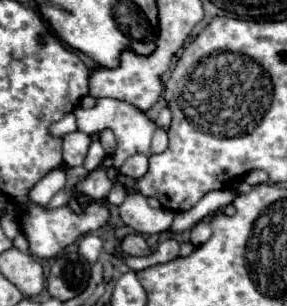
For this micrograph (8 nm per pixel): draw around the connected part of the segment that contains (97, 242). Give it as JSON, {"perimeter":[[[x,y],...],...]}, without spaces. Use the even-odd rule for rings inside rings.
{"perimeter":[[[87,236],[81,240],[81,246],[79,246],[79,252],[83,258],[87,258],[89,262],[95,262],[99,258],[103,250],[103,242],[99,236]]]}

